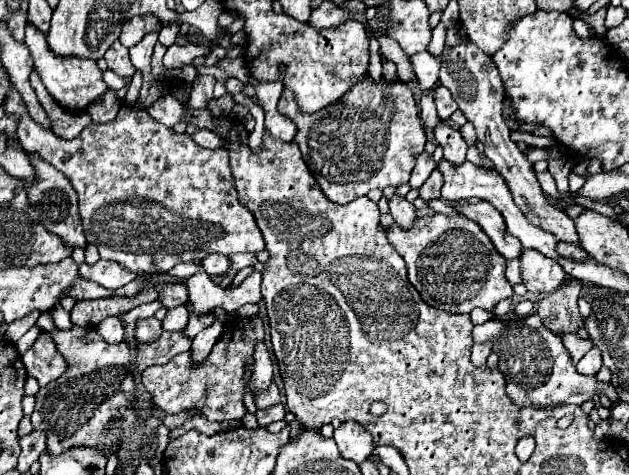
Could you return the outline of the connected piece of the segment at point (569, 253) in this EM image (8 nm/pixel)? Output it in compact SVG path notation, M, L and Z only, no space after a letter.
M557 243L557 255L565 257L565 259L577 259L577 261L587 257L587 253L583 253L581 247L571 245L571 243Z

